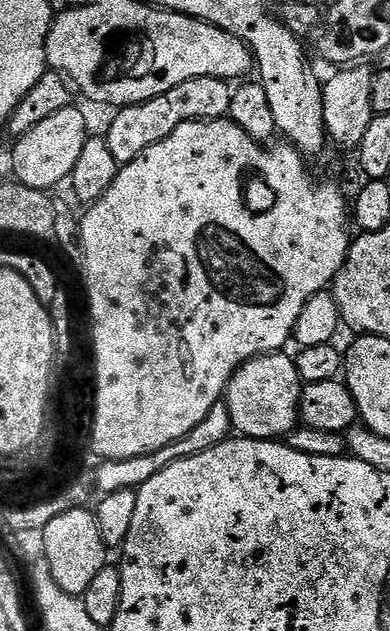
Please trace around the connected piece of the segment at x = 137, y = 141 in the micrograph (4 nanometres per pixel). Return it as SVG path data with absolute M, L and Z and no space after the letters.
M199 76L199 80L183 80L183 84L175 84L175 88L171 88L171 92L163 92L163 96L155 96L134 106L120 107L109 122L109 131L103 134L107 148L111 148L111 156L115 156L118 164L135 160L135 156L147 152L151 144L167 140L179 124L214 122L216 118L226 117L232 95L230 83L224 78Z

